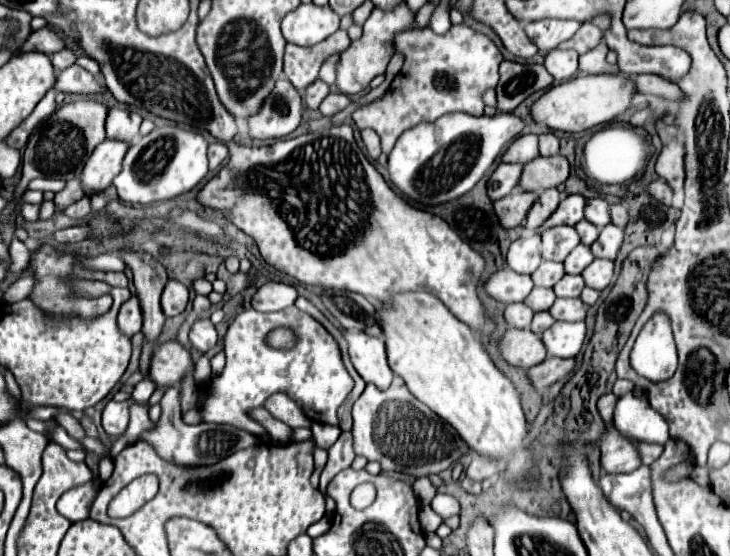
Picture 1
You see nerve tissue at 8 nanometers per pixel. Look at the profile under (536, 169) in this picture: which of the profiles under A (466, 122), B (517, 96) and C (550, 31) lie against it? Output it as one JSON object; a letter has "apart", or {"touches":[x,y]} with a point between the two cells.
{"A":"apart","B":"apart","C":"apart"}

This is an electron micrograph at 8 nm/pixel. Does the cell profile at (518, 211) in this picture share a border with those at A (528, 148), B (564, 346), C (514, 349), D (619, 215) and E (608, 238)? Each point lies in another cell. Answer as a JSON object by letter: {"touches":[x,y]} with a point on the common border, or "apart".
{"A":"apart","B":"apart","C":"apart","D":"apart","E":"apart"}

